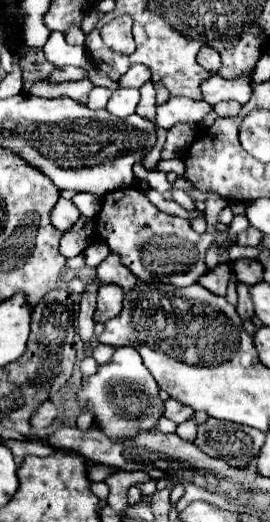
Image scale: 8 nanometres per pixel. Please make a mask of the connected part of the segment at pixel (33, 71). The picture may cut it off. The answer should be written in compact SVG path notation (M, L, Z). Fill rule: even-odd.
M28 49L28 53L22 57L20 65L22 65L22 71L24 71L24 93L30 91L30 87L36 81L36 77L38 79L48 79L48 73L52 69L56 69L54 65L50 65L44 59L42 51L38 51L38 49Z

